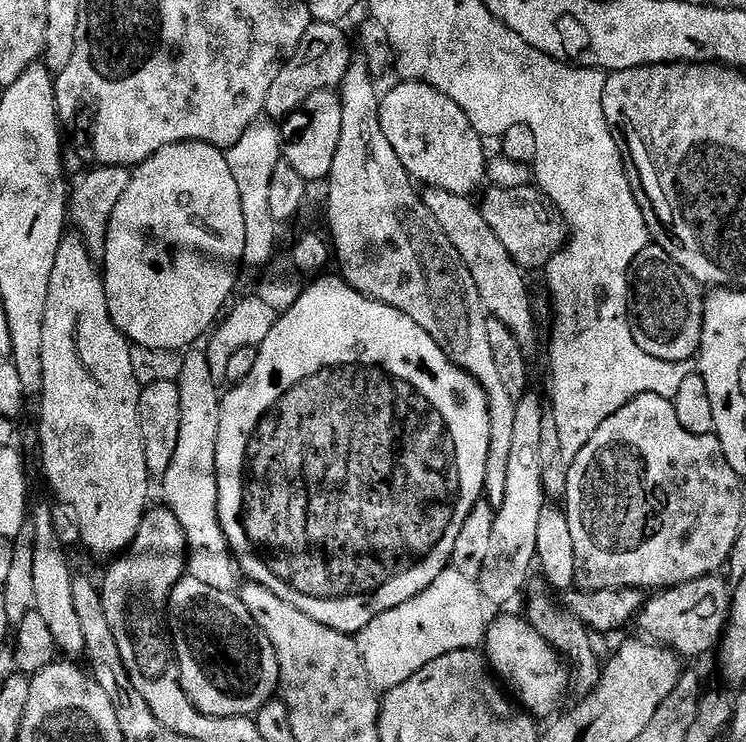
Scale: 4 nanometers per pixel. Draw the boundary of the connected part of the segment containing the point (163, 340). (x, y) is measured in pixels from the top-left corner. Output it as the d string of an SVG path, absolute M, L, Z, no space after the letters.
M171 144L158 150L158 154L154 154L132 172L130 186L126 186L126 194L122 194L118 206L114 206L114 214L110 218L110 226L106 234L102 253L102 259L104 259L104 264L102 260L102 275L106 302L114 326L118 326L120 333L137 348L174 350L175 352L191 349L195 345L192 343L200 339L203 341L209 335L213 325L221 319L225 311L224 303L231 298L232 291L236 288L236 275L242 272L245 250L246 218L242 218L242 198L238 198L238 182L234 182L234 174L230 174L227 155L221 149L209 144Z

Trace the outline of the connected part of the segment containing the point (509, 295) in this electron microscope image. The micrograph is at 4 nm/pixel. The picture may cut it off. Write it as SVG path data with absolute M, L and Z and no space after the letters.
M425 187L422 199L426 210L438 222L442 234L454 246L454 250L460 255L460 261L466 266L470 278L474 278L474 286L478 290L480 305L491 319L502 322L510 334L518 340L521 348L531 350L536 344L536 332L532 329L532 304L528 301L528 284L524 281L525 273L510 258L506 246L502 246L495 235L494 230L486 222L486 218L480 213L475 199L450 194L441 188Z

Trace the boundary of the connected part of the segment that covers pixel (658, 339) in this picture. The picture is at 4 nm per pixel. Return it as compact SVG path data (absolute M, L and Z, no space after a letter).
M649 243L648 247L642 250L642 254L634 258L630 273L628 321L634 334L634 342L638 342L638 346L642 346L646 354L650 354L650 358L658 358L662 362L692 360L700 351L705 299L702 285L690 278L690 274L686 274L686 270L682 270L682 266L678 266L678 262L670 258L670 254L666 254L666 250L662 250L657 244Z

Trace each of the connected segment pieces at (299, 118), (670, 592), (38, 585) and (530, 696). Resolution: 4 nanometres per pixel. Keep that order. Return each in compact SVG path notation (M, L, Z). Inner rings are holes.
M335 91L315 92L280 128L280 150L283 163L294 166L305 182L327 181L334 154L338 154L338 138L342 138L342 102Z
M720 574L703 576L694 582L680 584L677 588L657 591L653 600L652 597L645 599L638 617L639 635L645 641L675 652L681 658L704 656L711 648L713 651L720 643L730 607L730 584L722 577Z
M40 504L31 509L30 527L32 529L32 545L34 546L34 602L35 612L42 614L42 622L46 622L50 634L54 638L57 649L64 652L65 657L78 658L84 656L86 641L82 638L82 625L78 622L78 614L74 610L74 592L72 581L74 571L68 565L69 554L61 544L55 532L55 518L53 509Z
M523 615L500 616L493 624L491 621L486 628L482 652L499 683L515 697L519 707L533 718L551 717L557 711L555 708L563 702L564 695L570 692L570 672L565 661Z

